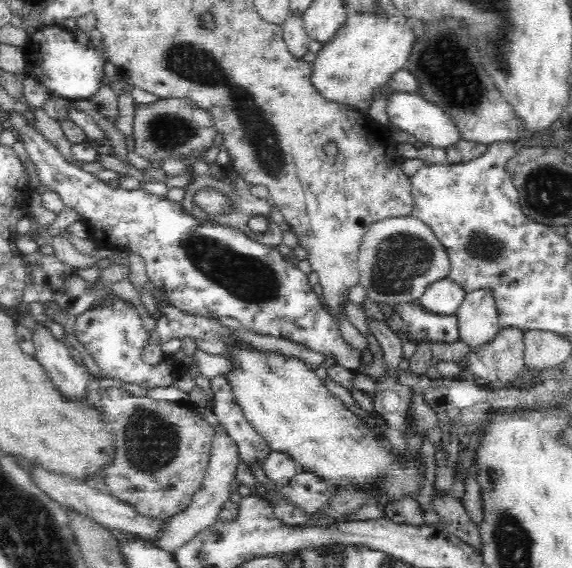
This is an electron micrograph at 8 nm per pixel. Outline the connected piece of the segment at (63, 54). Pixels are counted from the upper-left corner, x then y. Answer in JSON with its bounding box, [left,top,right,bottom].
[22,23,107,100]

